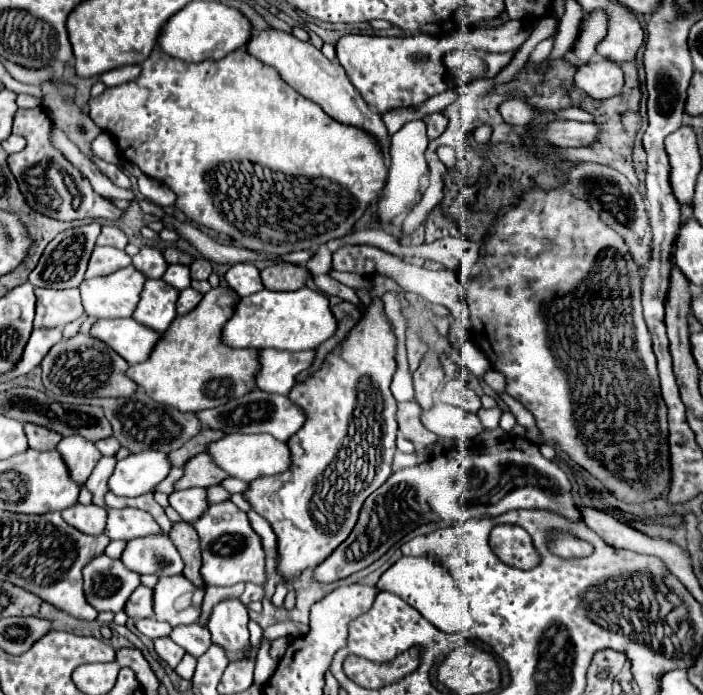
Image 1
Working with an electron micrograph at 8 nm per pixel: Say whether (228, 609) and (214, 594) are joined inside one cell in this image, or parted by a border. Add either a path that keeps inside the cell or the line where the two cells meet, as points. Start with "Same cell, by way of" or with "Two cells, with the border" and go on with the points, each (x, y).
Two cells, with the border (207, 627), (213, 608), (218, 603), (221, 603), (221, 600), (239, 597)

